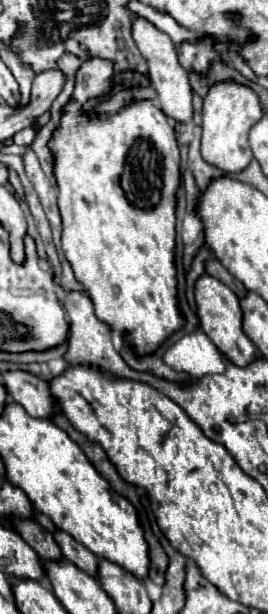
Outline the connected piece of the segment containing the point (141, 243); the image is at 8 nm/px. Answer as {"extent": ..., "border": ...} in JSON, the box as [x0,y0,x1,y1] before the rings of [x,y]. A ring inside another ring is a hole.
{"extent":[47,57,183,355],"border":[[[93,57],[75,73],[75,89],[61,111],[61,121],[47,147],[53,153],[53,175],[59,187],[59,211],[63,219],[63,253],[77,281],[95,305],[95,315],[111,329],[123,331],[137,355],[155,351],[171,333],[183,327],[177,307],[175,271],[175,193],[179,187],[179,147],[165,113],[149,99],[131,103],[117,113],[97,115],[81,109],[77,97],[101,97],[113,85],[113,65]]]}

